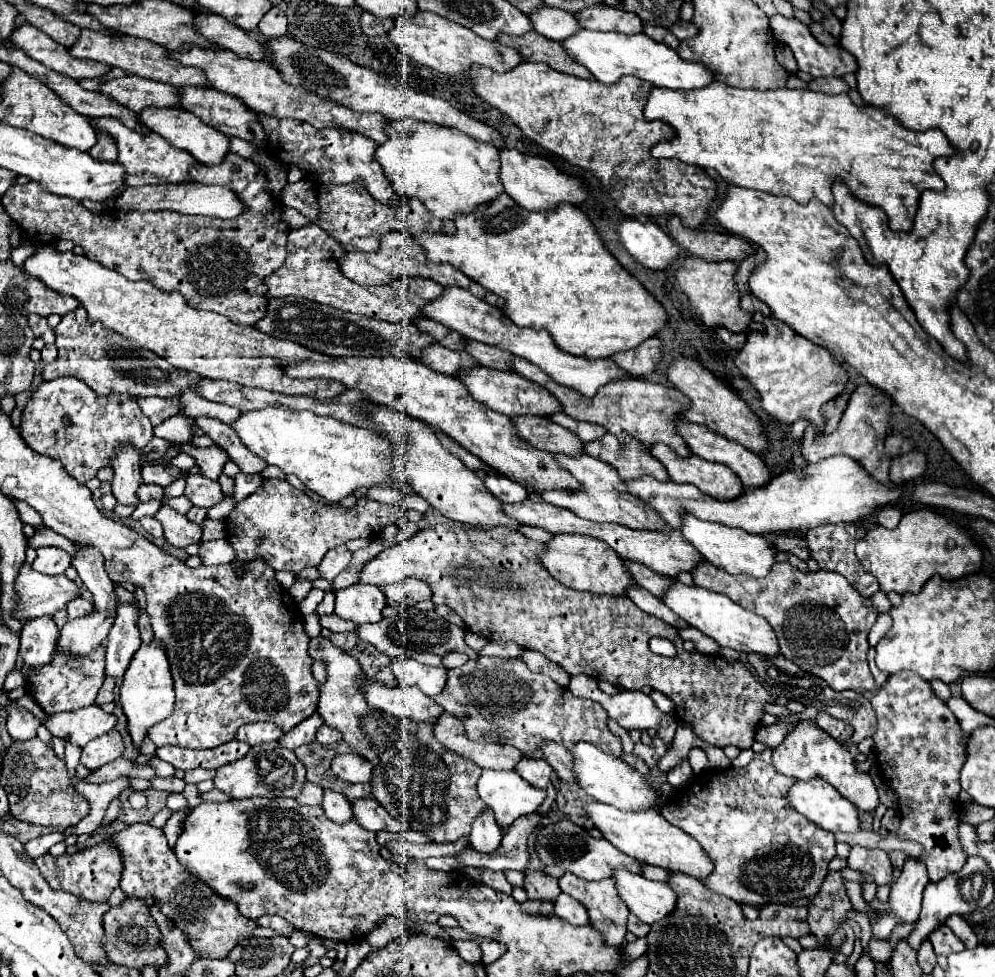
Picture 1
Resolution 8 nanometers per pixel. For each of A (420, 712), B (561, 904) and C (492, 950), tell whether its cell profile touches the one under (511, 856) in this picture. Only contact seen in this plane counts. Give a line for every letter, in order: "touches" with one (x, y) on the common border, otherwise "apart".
A: apart
B: apart
C: apart

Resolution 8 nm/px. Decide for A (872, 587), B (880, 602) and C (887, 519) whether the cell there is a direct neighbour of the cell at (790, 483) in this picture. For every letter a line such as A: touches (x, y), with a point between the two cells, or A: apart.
A: touches (830, 523)
B: apart
C: touches (887, 505)

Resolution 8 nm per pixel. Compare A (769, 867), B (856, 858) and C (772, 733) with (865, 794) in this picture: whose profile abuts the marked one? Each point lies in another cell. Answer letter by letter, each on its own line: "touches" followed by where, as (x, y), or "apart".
A: touches (783, 774)
B: apart
C: touches (784, 735)

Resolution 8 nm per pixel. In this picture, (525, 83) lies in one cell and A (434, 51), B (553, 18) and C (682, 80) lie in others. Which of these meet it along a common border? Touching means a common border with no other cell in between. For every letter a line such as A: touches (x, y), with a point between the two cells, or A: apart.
A: touches (492, 69)
B: apart
C: touches (623, 76)

